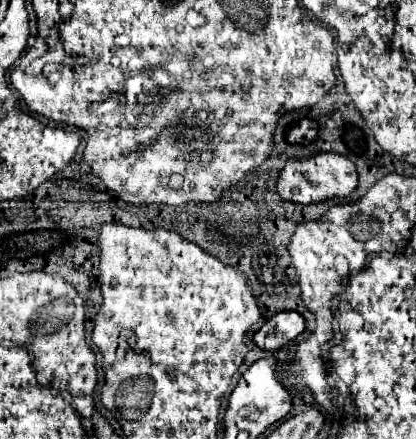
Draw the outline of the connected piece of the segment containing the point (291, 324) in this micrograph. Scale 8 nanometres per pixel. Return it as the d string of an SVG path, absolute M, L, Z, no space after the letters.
M279 312L267 320L253 340L261 350L279 350L285 344L293 342L301 332L305 332L305 318L297 312Z

